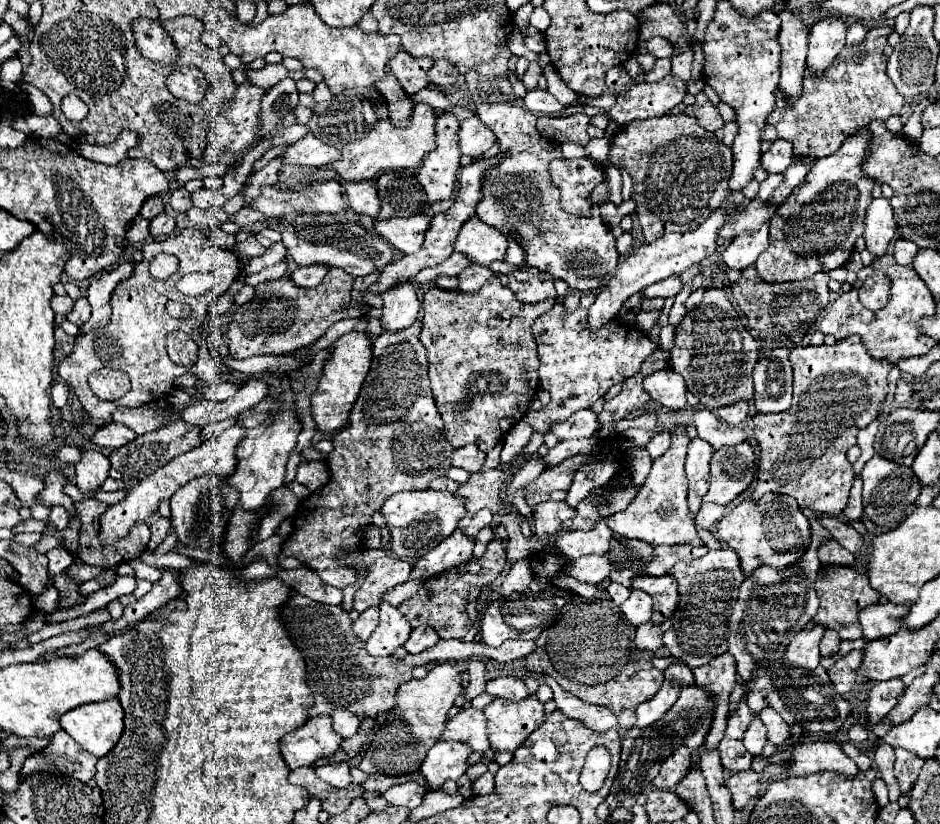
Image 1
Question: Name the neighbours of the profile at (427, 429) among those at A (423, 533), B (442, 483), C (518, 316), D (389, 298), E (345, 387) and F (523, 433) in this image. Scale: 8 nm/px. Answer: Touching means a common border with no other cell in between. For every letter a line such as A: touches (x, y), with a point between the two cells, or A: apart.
A: touches (400, 491)
B: touches (433, 478)
C: touches (430, 385)
D: touches (408, 327)
E: touches (360, 389)
F: apart

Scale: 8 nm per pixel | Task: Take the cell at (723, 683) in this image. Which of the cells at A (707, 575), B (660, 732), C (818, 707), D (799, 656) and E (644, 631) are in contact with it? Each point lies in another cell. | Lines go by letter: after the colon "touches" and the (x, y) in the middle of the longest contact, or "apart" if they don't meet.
A: touches (710, 659)
B: touches (713, 708)
C: touches (735, 662)
D: apart
E: apart

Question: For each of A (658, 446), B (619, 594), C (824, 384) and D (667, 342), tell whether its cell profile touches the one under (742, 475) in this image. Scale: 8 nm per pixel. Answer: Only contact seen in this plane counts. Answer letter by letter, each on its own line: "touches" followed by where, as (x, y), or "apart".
A: apart
B: apart
C: touches (756, 463)
D: apart

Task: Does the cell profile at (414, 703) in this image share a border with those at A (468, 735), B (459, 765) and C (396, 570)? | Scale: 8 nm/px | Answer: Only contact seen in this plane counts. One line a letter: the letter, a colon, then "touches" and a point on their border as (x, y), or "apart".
A: touches (443, 730)
B: touches (426, 753)
C: apart

